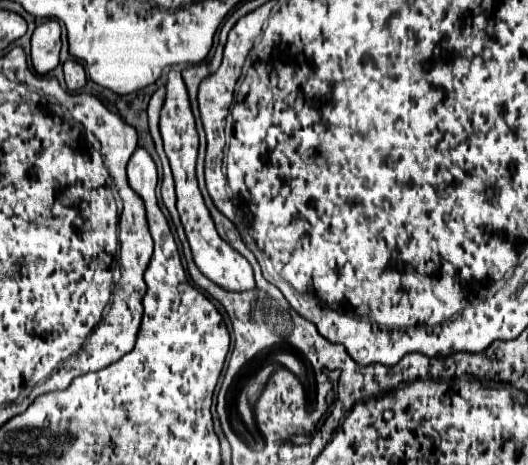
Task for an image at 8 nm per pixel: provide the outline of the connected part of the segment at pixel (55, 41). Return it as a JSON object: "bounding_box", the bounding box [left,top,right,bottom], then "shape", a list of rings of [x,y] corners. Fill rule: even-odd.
{"bounding_box":[32,19,60,75],"shape":[[[50,19],[38,25],[32,33],[32,65],[36,73],[46,75],[58,65],[60,53],[60,25]]]}

